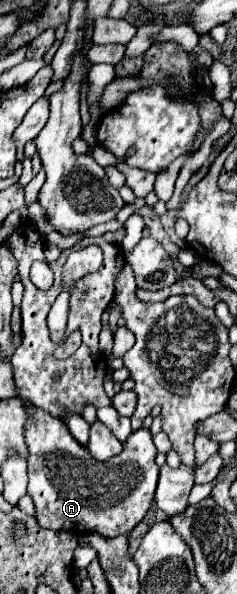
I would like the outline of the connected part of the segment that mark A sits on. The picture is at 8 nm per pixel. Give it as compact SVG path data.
M28 404L26 408L28 422L24 426L24 440L28 442L28 496L34 500L38 524L50 530L72 530L80 534L98 532L106 538L130 532L146 516L154 500L158 466L154 462L156 446L152 442L152 434L148 430L132 432L124 442L124 450L116 458L108 462L98 462L84 446L80 446L72 438L62 420L52 418L48 412L34 408L32 404Z

